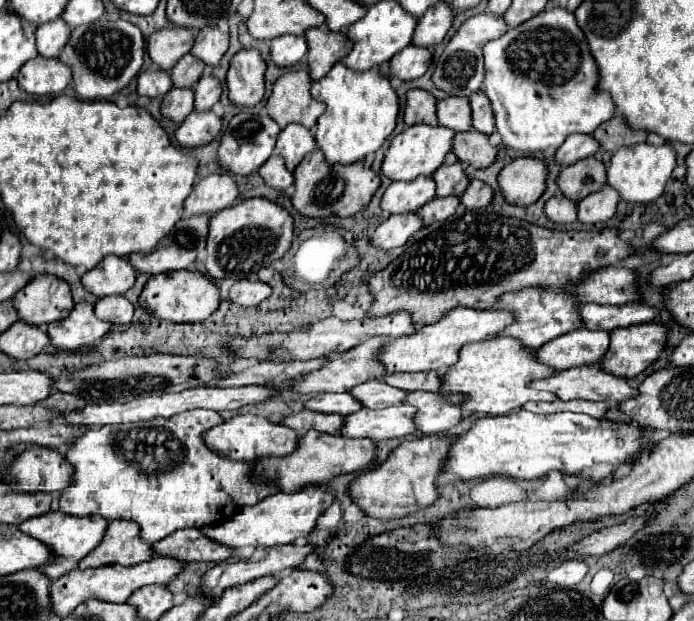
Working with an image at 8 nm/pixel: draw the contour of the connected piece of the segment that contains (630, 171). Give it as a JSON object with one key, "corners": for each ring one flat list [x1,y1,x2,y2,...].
{"corners":[[634,144,614,152,606,172,606,184,612,186,624,202,652,202,664,192,664,184,668,182,672,170,676,166,676,154,670,144,650,146,650,144]]}

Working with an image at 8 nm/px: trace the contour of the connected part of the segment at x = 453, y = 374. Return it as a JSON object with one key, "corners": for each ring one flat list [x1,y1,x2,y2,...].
{"corners":[[502,336,496,340,474,342,470,346,464,346,456,366,450,366,448,372,444,374,442,392,470,396,470,400,462,404,464,412,470,412,470,414,484,412,492,416,502,416,522,408,530,400,536,400,536,402,558,400,558,396,554,396,552,392,538,392,528,386,532,380,550,378,552,374,556,374,552,366,538,362,538,348,528,348,518,338]]}

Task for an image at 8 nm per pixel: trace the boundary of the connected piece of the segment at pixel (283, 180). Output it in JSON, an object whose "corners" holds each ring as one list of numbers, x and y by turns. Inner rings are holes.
{"corners":[[272,154,272,158,268,158,268,162,258,170,262,180,266,182,266,186,274,188,274,190,280,190,280,192,286,192,290,190,294,178,292,174,286,170,282,158,278,158,278,154]]}

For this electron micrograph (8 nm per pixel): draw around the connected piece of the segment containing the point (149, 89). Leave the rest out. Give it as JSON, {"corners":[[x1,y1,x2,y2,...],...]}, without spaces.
{"corners":[[146,70,138,76,138,94,148,96,148,98,160,98,172,88,170,76,162,70]]}

